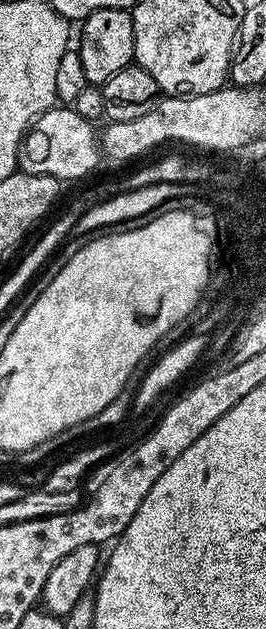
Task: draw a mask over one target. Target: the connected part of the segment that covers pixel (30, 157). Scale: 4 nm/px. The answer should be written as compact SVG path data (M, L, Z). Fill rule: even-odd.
M56 106L41 113L19 143L18 171L51 176L60 182L89 175L101 161L101 140L95 128L71 106Z

